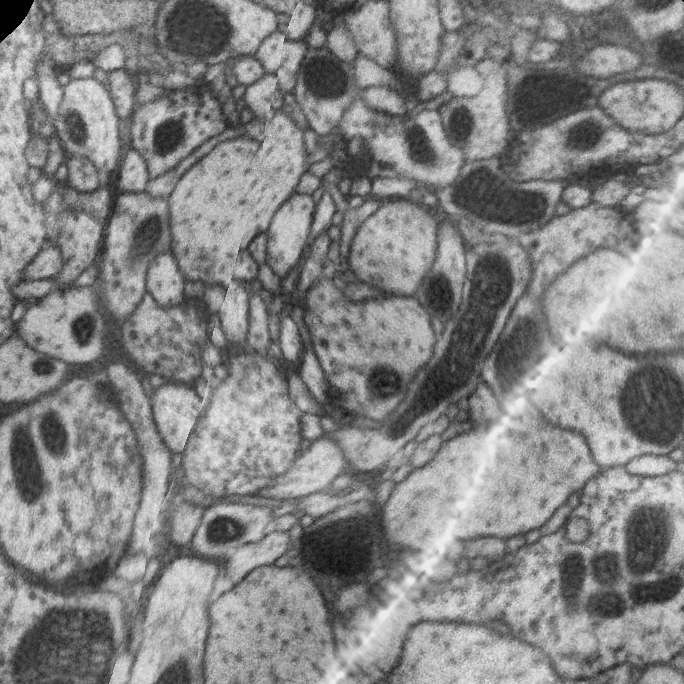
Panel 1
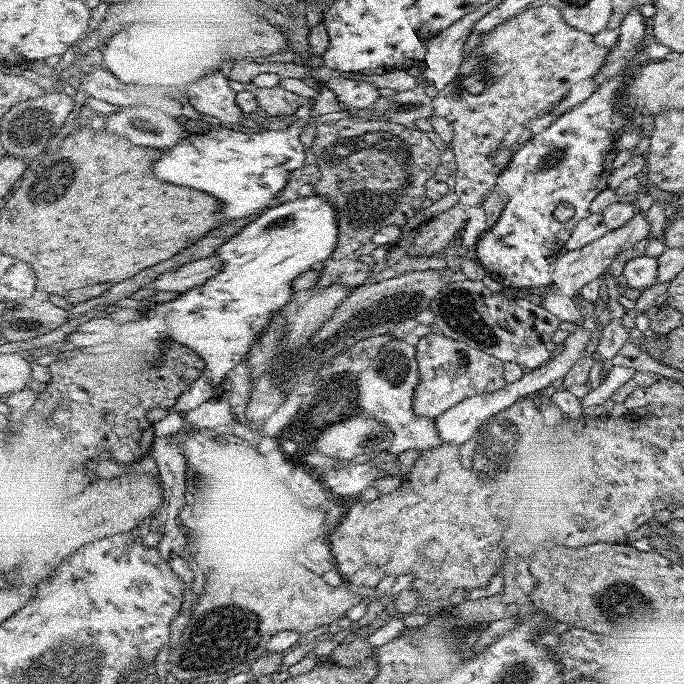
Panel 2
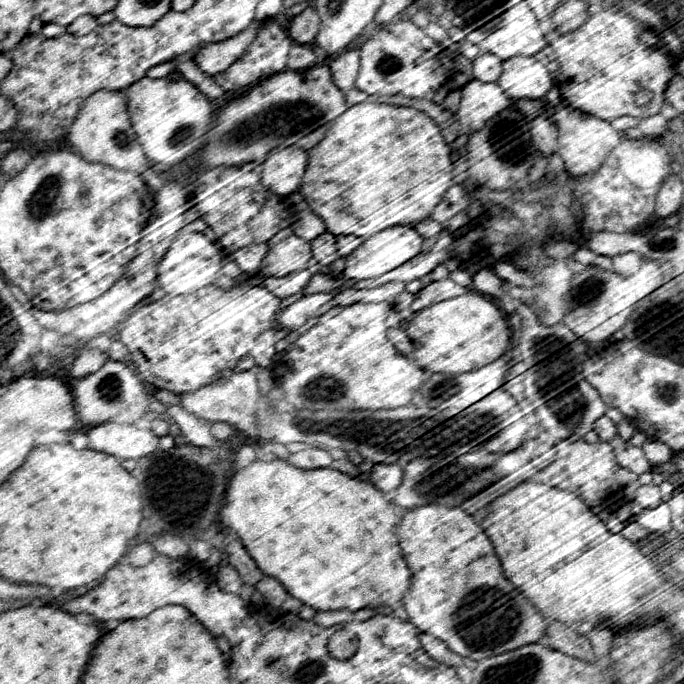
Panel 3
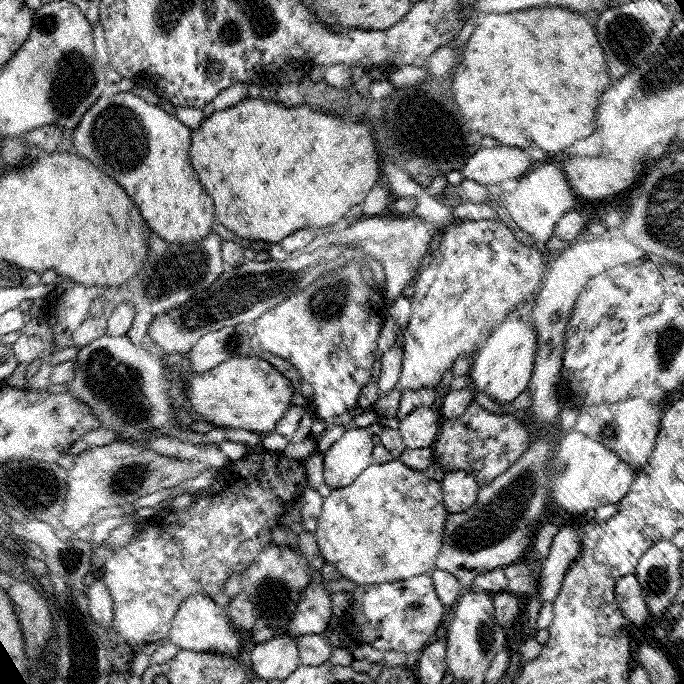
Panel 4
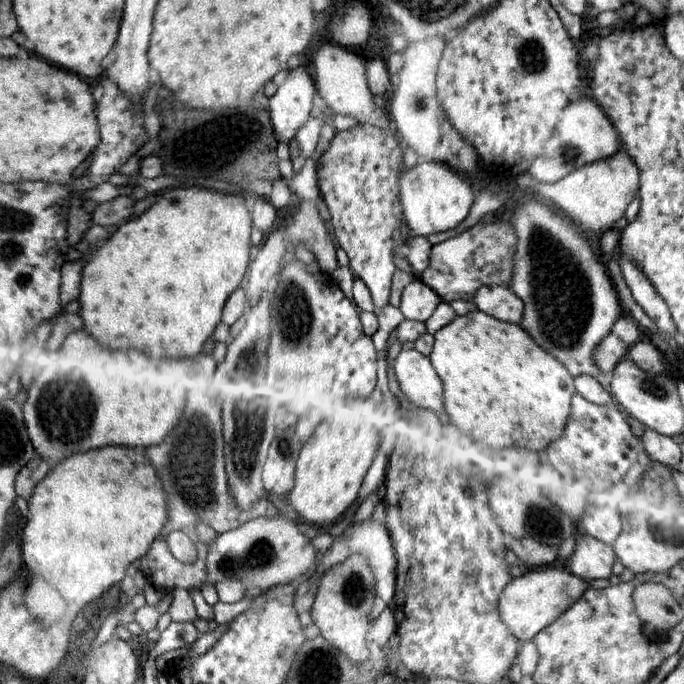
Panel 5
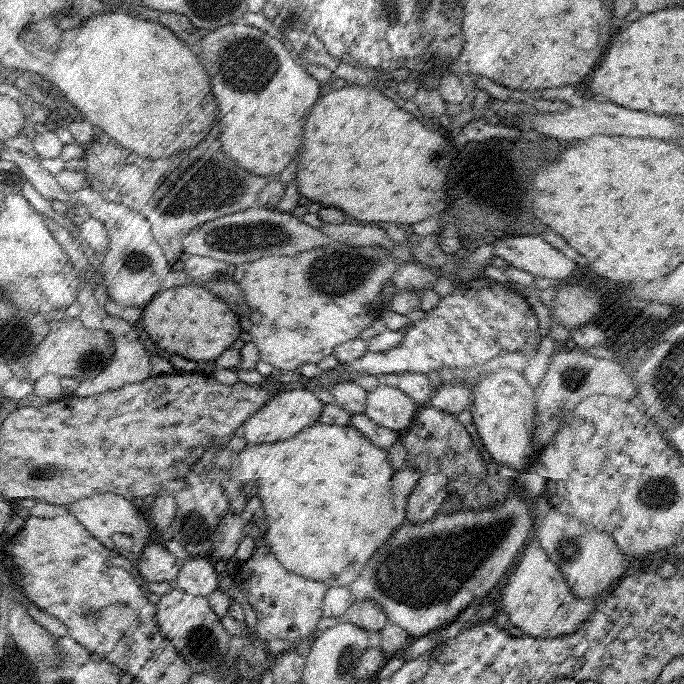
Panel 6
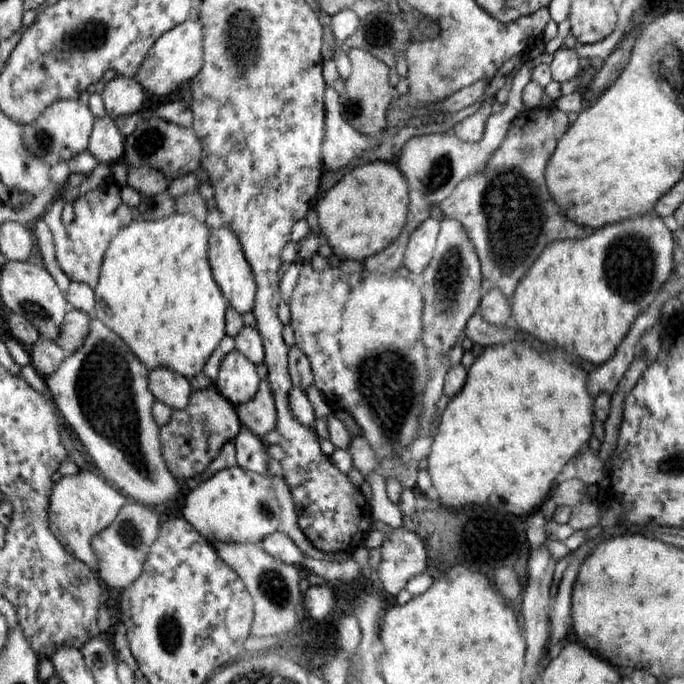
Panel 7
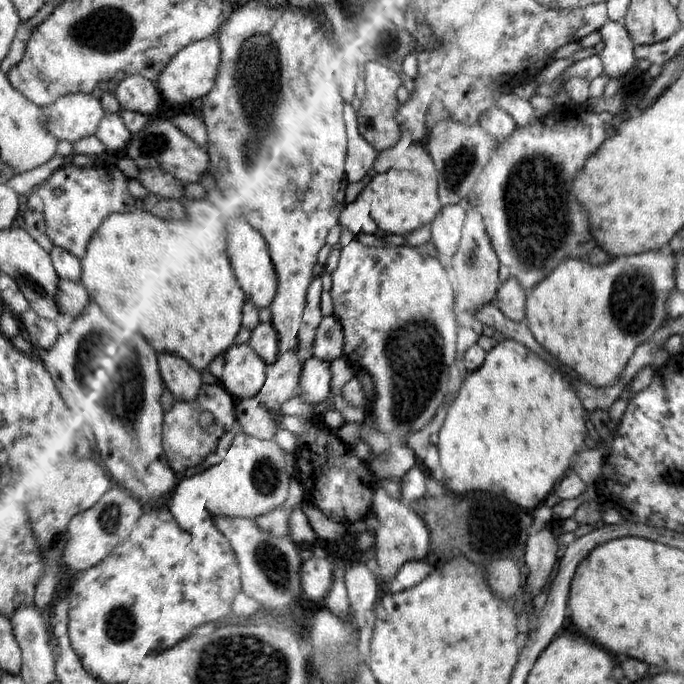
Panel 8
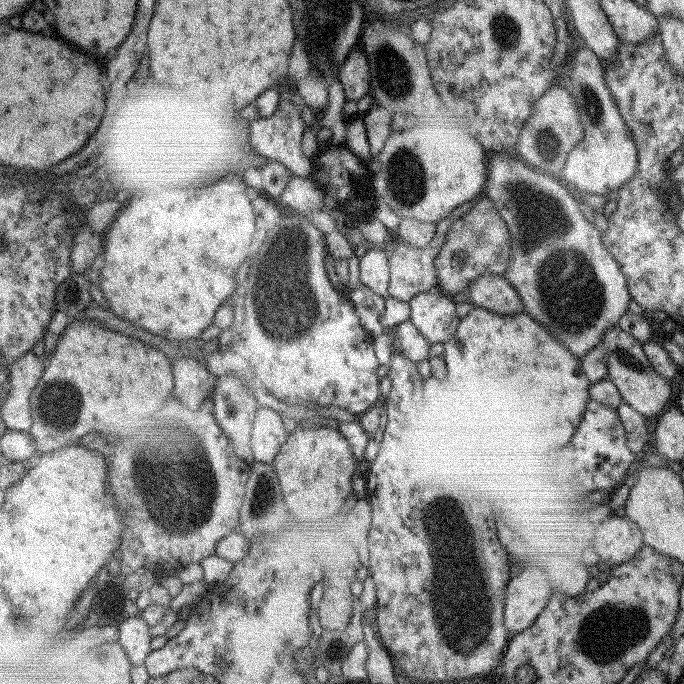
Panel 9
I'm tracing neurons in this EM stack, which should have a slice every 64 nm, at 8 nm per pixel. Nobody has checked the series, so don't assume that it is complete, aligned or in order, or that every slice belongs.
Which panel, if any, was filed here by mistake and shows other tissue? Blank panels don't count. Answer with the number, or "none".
2

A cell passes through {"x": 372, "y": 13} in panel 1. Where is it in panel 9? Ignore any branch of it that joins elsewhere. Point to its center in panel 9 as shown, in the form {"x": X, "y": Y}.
{"x": 530, "y": 592}

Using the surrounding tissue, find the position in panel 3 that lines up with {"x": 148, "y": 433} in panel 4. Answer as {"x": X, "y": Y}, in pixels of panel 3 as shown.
{"x": 549, "y": 330}

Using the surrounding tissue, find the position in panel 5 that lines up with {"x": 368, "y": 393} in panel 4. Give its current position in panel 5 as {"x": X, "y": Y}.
{"x": 371, "y": 331}

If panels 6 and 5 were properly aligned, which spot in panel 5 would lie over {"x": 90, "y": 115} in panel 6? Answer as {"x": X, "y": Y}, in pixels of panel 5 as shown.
{"x": 118, "y": 571}

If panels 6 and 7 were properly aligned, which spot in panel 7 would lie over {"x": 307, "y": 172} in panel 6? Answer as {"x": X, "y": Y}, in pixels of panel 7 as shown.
{"x": 509, "y": 353}

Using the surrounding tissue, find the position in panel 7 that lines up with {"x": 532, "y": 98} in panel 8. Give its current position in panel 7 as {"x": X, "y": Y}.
{"x": 497, "y": 109}

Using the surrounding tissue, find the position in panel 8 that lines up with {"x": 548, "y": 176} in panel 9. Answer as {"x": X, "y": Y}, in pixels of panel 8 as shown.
{"x": 119, "y": 489}

